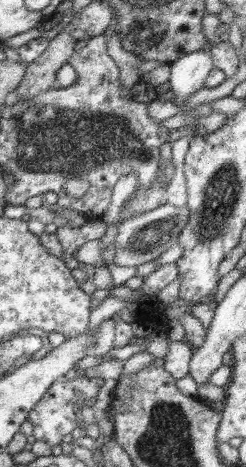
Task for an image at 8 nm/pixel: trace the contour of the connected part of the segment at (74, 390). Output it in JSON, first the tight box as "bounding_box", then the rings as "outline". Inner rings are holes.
{"bounding_box":[30,376,105,447],"outline":[[[86,376],[72,378],[69,380],[60,379],[50,387],[48,394],[44,396],[42,401],[31,412],[30,419],[33,425],[32,438],[38,441],[45,441],[51,447],[56,445],[63,445],[61,438],[63,435],[72,433],[77,426],[80,426],[80,421],[74,413],[74,405],[83,399],[85,401],[92,400],[98,396],[101,387],[105,384],[102,378]]]}

